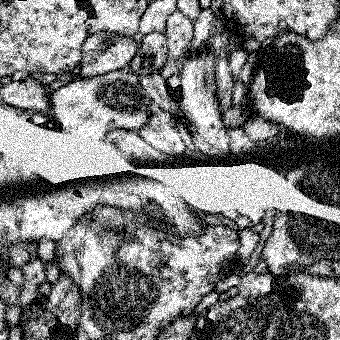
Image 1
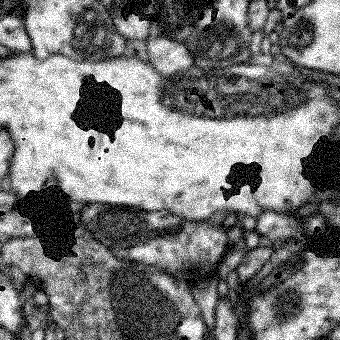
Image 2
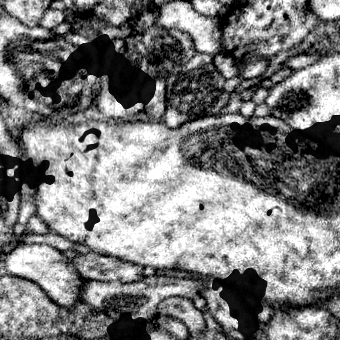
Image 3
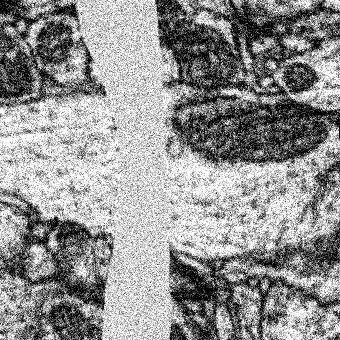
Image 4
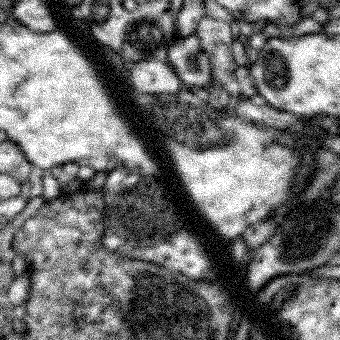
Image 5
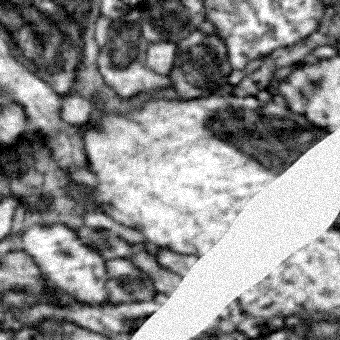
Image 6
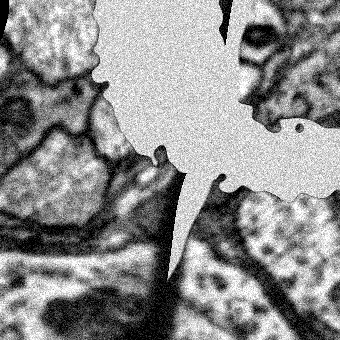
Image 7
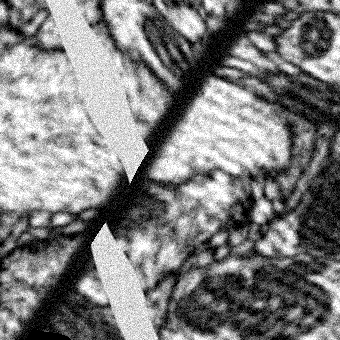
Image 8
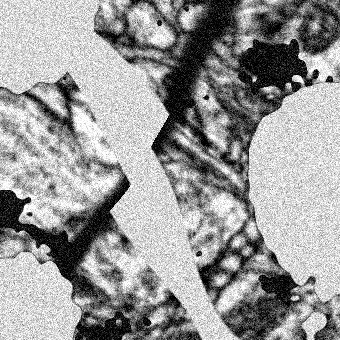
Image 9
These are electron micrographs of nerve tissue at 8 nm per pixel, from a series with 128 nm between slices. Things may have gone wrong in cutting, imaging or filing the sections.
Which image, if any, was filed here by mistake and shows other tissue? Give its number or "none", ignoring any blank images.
7

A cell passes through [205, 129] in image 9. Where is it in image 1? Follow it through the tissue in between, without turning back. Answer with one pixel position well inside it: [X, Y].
[202, 122]

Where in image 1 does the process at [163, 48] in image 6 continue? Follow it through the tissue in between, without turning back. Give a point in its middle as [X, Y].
[165, 138]

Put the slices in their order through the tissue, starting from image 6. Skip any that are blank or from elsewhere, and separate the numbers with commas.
6, 3, 4, 2, 5, 8, 1, 9

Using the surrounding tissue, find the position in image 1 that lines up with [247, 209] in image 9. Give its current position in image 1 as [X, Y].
[237, 228]

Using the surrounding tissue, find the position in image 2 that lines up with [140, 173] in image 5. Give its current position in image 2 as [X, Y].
[109, 201]

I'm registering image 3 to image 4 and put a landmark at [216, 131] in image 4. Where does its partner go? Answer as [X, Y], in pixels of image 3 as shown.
[203, 153]

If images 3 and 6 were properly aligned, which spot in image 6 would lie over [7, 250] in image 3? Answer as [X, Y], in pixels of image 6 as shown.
[13, 220]

